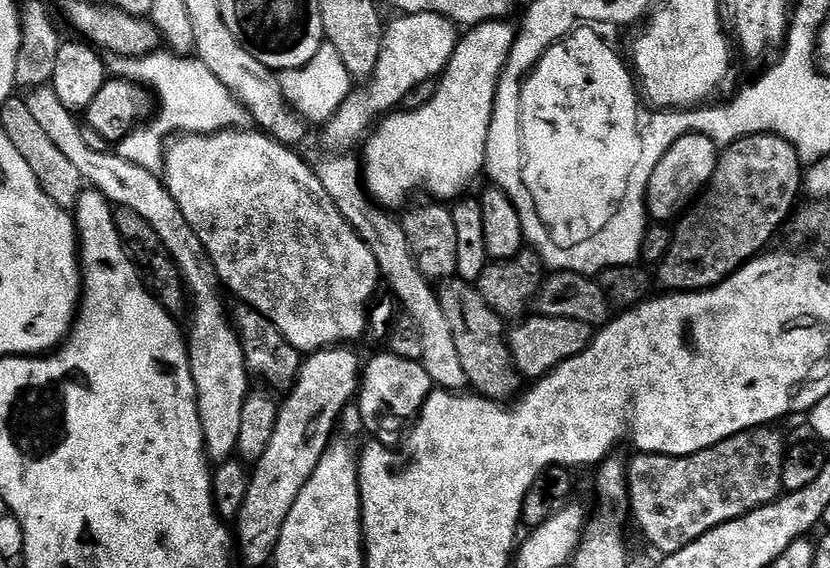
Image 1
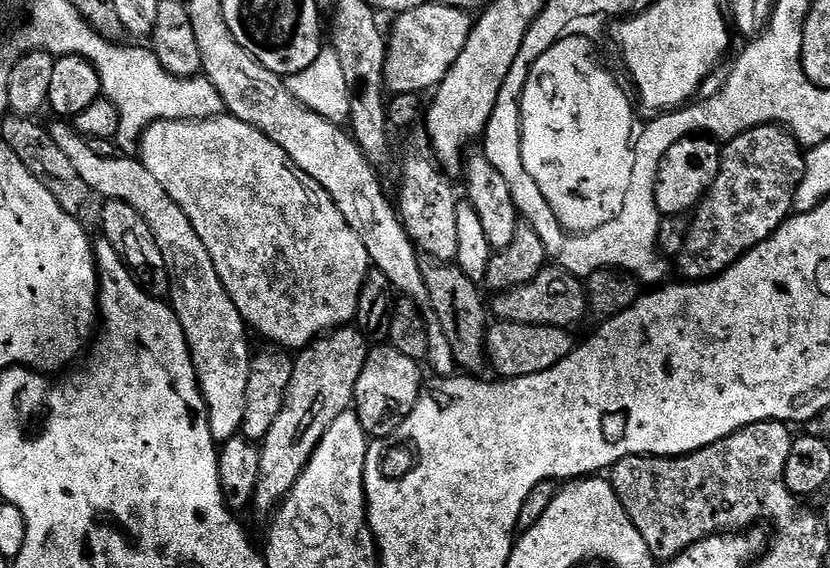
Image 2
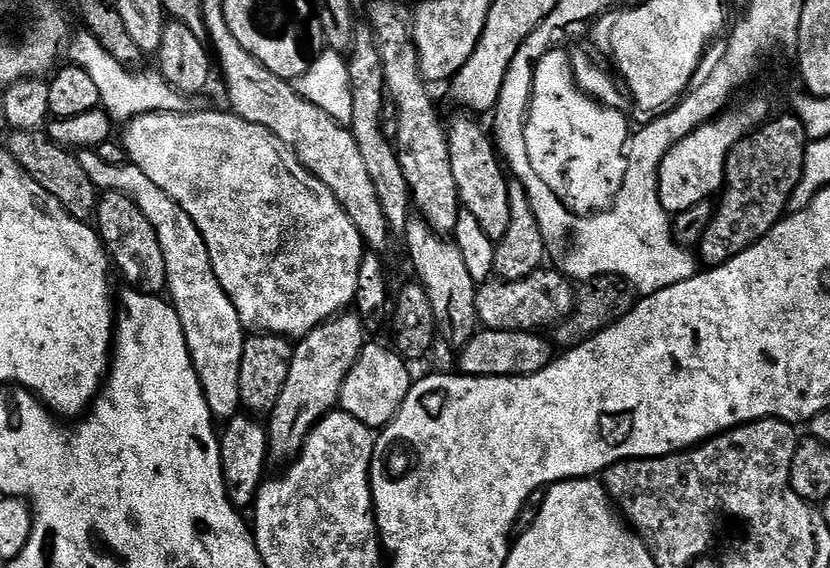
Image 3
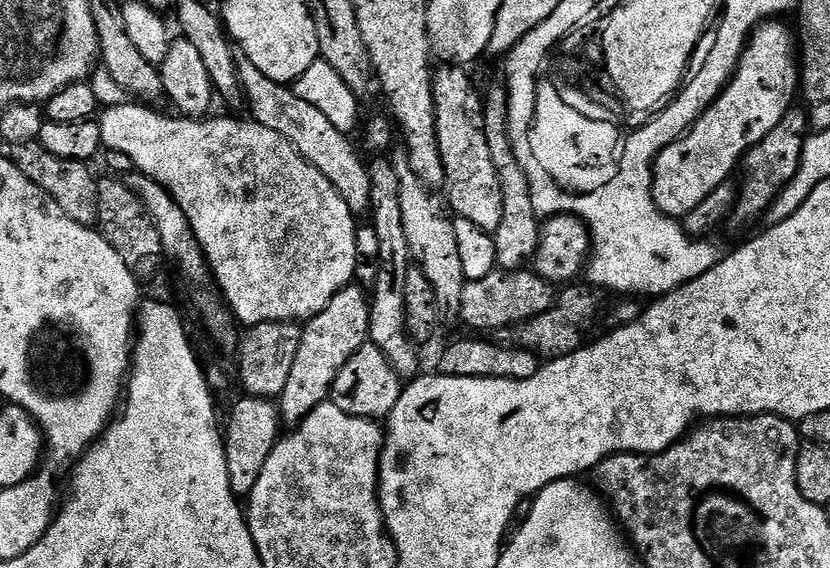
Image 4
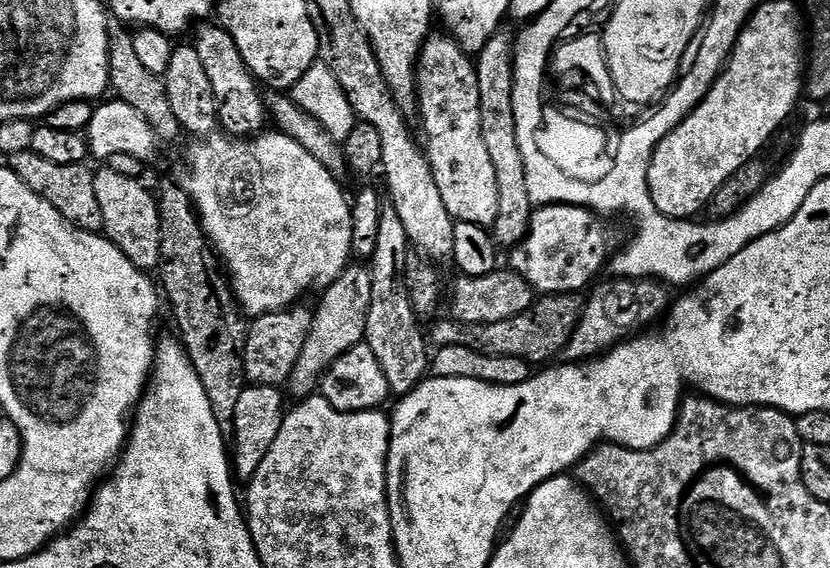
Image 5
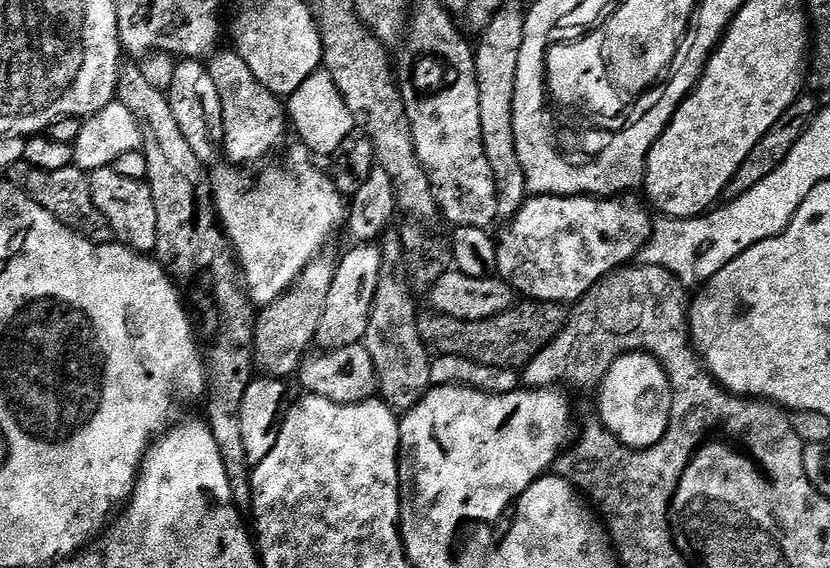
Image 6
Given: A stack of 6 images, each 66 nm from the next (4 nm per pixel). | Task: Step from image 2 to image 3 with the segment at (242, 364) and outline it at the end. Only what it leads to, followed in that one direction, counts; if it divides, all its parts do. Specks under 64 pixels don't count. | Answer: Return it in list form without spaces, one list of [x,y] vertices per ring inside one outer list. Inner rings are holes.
[[[94,150],[81,151],[79,158],[82,170],[86,170],[96,189],[101,193],[126,194],[126,198],[130,198],[130,202],[134,202],[134,206],[146,214],[146,222],[154,226],[158,246],[162,246],[162,262],[166,262],[166,296],[182,322],[182,334],[186,334],[186,346],[190,350],[204,397],[217,421],[231,420],[242,408],[238,374],[242,371],[246,329],[242,318],[238,318],[238,310],[234,310],[234,302],[230,302],[226,290],[222,290],[218,274],[214,274],[210,250],[206,250],[206,242],[198,226],[194,226],[194,218],[190,218],[190,214],[186,214],[186,210],[182,210],[182,206],[178,206],[178,202],[174,202],[166,190],[161,190],[131,162],[113,166],[110,162],[102,162]]]

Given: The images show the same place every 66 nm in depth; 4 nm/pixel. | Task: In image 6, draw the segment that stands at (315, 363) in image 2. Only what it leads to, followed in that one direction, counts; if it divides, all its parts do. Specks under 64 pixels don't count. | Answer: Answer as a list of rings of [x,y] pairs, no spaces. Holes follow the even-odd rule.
[[[375,243],[350,248],[344,257],[339,257],[334,283],[330,286],[326,301],[326,311],[322,314],[322,322],[318,322],[316,344],[324,350],[361,343],[366,326],[370,326],[374,290],[378,290],[378,274],[382,274],[382,254]]]

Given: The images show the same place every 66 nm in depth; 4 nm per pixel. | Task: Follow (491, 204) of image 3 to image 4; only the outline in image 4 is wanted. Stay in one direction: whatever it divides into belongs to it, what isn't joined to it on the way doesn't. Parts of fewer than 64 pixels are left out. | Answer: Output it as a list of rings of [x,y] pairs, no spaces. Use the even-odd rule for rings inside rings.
[[[444,66],[432,78],[432,94],[436,107],[438,150],[444,167],[443,191],[448,192],[451,211],[466,222],[474,222],[478,230],[496,232],[502,222],[502,190],[498,186],[498,174],[494,174],[494,162],[486,147],[486,126],[482,126],[484,102],[476,93],[472,80],[460,66]]]

